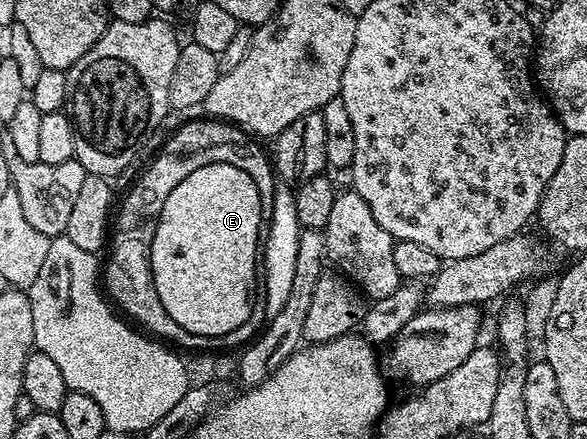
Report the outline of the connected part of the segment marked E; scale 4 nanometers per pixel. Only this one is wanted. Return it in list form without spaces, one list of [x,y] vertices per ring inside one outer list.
[[[223,163],[204,165],[201,169],[195,169],[195,173],[183,177],[183,181],[179,181],[179,185],[175,185],[171,193],[167,193],[167,202],[163,204],[163,209],[156,217],[157,228],[151,241],[151,273],[155,281],[155,293],[159,293],[159,301],[163,301],[163,308],[167,309],[172,320],[188,333],[203,337],[219,337],[220,334],[239,329],[247,321],[255,300],[253,286],[256,283],[258,286],[259,283],[259,229],[262,220],[259,189],[255,189],[255,182],[247,173],[243,173],[242,169],[237,169],[234,165]]]

